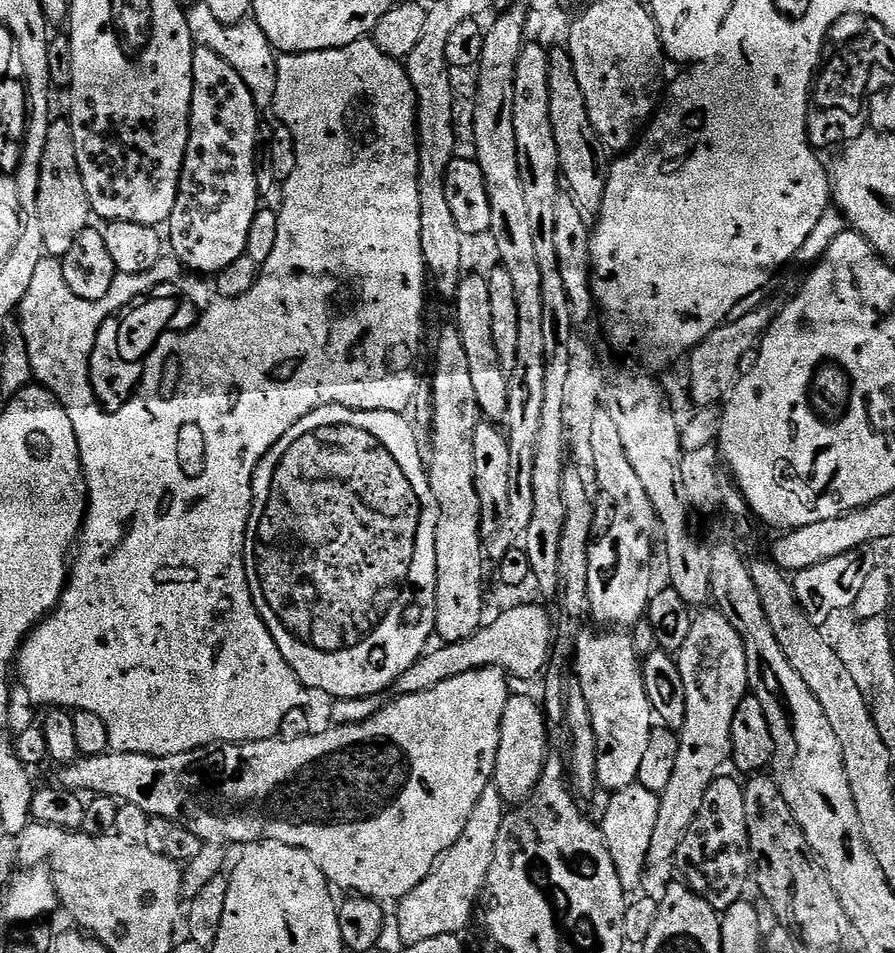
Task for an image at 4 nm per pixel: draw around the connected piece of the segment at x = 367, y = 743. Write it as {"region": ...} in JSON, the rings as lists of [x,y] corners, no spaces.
{"region":[[[475,668],[472,672],[458,674],[458,678],[450,678],[425,692],[393,699],[393,704],[392,701],[385,703],[380,713],[371,716],[361,724],[328,726],[325,732],[318,734],[316,732],[298,738],[294,742],[273,738],[254,740],[247,744],[217,744],[210,748],[200,748],[197,752],[174,754],[173,756],[147,756],[146,754],[109,750],[103,756],[81,758],[75,764],[67,765],[61,771],[64,773],[61,774],[59,783],[71,792],[79,794],[94,792],[90,794],[95,794],[97,797],[108,796],[117,802],[133,804],[150,818],[178,822],[186,826],[190,834],[194,834],[208,846],[229,846],[228,844],[251,846],[267,842],[301,848],[303,852],[309,852],[312,855],[314,862],[320,867],[329,884],[337,889],[345,888],[348,894],[362,896],[366,900],[400,902],[433,872],[440,858],[458,842],[478,800],[482,798],[483,791],[493,783],[496,775],[502,710],[506,710],[506,702],[510,695],[508,683],[510,680],[503,668]]]}

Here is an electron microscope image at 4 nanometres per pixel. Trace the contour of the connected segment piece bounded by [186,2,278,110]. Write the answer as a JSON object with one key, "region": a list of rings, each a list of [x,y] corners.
{"region":[[[196,2],[192,9],[189,7],[186,15],[193,45],[214,50],[214,54],[218,54],[218,58],[230,62],[230,66],[234,66],[234,70],[238,70],[238,78],[242,78],[242,82],[246,82],[257,109],[271,109],[273,107],[272,94],[276,86],[278,53],[273,48],[270,38],[266,38],[262,26],[258,26],[255,19],[252,18],[243,20],[241,24],[218,22],[218,18],[214,18],[210,6],[206,6],[203,2]]]}

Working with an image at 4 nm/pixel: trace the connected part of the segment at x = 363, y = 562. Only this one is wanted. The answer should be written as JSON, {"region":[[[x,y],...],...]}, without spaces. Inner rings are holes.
{"region":[[[337,404],[319,408],[306,414],[306,418],[302,418],[297,424],[290,426],[290,430],[286,430],[286,434],[282,434],[278,443],[260,460],[260,465],[256,467],[256,477],[252,480],[252,517],[248,519],[248,537],[244,543],[244,565],[246,566],[250,594],[254,598],[254,606],[258,610],[262,622],[266,622],[278,650],[282,650],[282,658],[286,658],[286,662],[294,670],[294,674],[300,679],[305,689],[311,690],[313,693],[315,693],[314,691],[325,692],[332,700],[364,699],[367,696],[379,696],[387,693],[387,688],[389,691],[395,685],[396,679],[402,674],[406,674],[406,670],[410,670],[414,666],[414,662],[418,662],[420,657],[424,655],[429,647],[428,639],[433,639],[436,631],[436,527],[440,515],[436,499],[430,490],[426,456],[425,453],[420,453],[420,440],[416,437],[415,430],[412,429],[413,421],[411,419],[408,421],[408,418],[407,415],[399,412],[354,412]]]}

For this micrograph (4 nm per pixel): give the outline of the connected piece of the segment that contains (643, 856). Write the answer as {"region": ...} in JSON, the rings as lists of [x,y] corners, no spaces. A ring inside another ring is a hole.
{"region":[[[637,782],[620,792],[613,793],[609,800],[611,802],[604,820],[602,819],[601,828],[616,869],[619,871],[620,881],[626,890],[632,890],[639,884],[644,868],[648,866],[649,848],[660,817],[659,795]]]}

